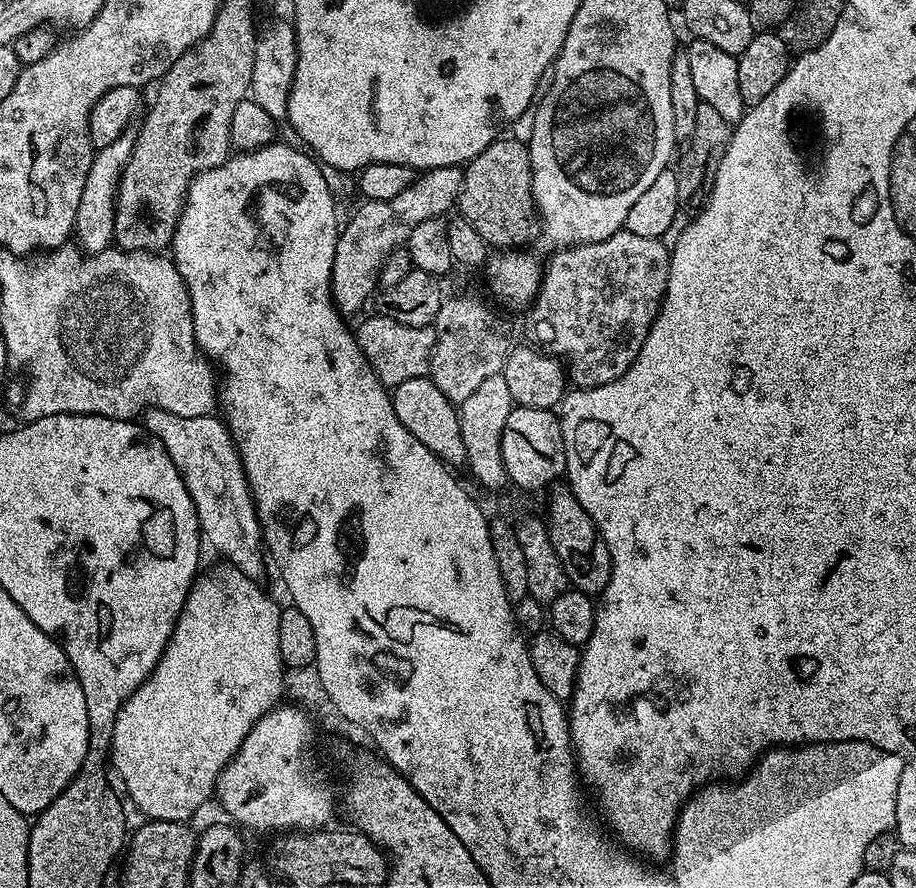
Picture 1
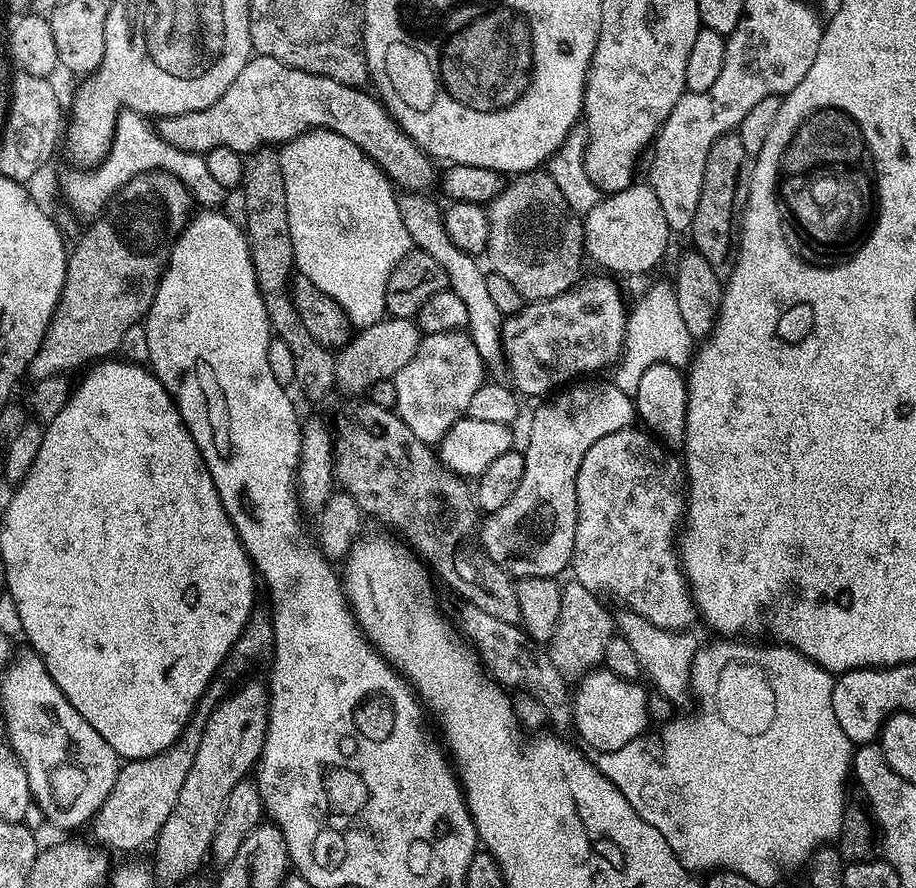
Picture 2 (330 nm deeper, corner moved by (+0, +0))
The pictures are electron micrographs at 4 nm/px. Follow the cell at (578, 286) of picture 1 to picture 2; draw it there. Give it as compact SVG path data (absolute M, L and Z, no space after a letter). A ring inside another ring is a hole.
M600 275L602 276L596 276L593 280L581 279L575 288L554 298L525 303L521 312L505 319L502 330L504 364L512 375L511 387L521 397L547 397L577 378L603 373L600 372L603 368L611 369L620 360L629 313L626 307L624 308L624 296L620 293L619 286L614 281L607 280L607 278L612 279L607 275Z

